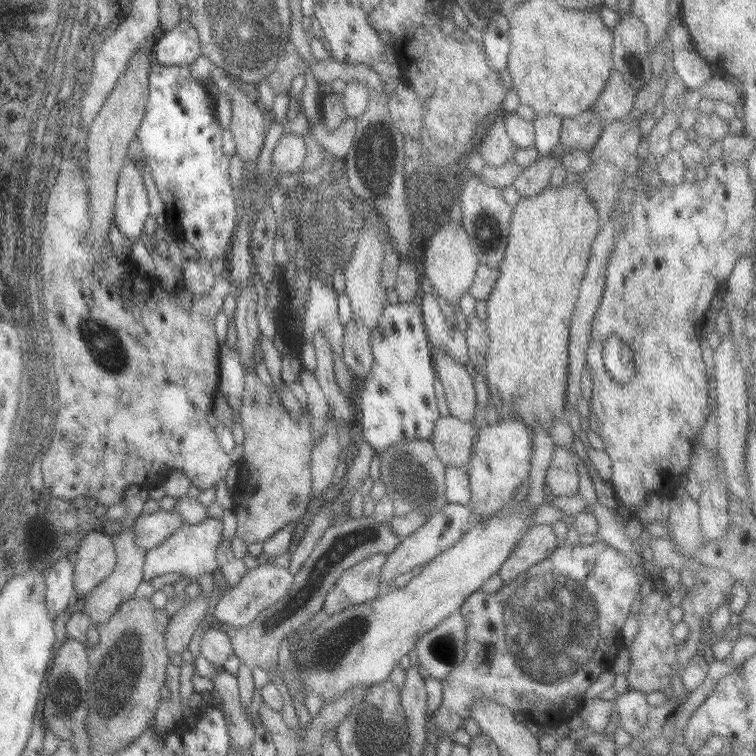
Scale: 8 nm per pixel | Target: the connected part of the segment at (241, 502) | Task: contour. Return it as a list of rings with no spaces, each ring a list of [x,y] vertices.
[[[255,342],[253,360],[244,367],[245,383],[239,404],[239,420],[242,430],[242,440],[239,448],[243,449],[243,456],[238,460],[237,483],[233,487],[233,503],[230,511],[237,518],[235,536],[245,545],[264,542],[275,532],[291,522],[297,522],[305,513],[311,500],[311,476],[309,473],[309,456],[312,448],[312,430],[309,425],[309,413],[303,407],[297,421],[293,421],[287,411],[280,405],[277,391],[271,391],[263,380],[255,375],[255,366],[263,362],[263,353],[259,342]]]

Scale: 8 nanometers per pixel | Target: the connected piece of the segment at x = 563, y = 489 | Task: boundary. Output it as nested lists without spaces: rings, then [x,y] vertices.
[[[554,446],[544,483],[551,496],[563,500],[567,497],[577,495],[577,464],[580,464],[580,462],[581,459],[576,455],[574,450],[571,450],[567,446]]]

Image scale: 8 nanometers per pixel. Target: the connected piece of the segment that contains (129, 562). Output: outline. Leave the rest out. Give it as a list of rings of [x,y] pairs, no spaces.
[[[128,528],[124,532],[117,532],[116,540],[113,540],[114,553],[116,556],[115,566],[111,569],[111,572],[99,583],[91,593],[87,595],[78,606],[81,612],[84,612],[86,616],[90,617],[91,625],[95,626],[95,623],[107,622],[115,612],[119,609],[119,606],[129,599],[132,599],[135,588],[142,580],[142,568],[143,558],[146,550],[135,545],[134,530]]]

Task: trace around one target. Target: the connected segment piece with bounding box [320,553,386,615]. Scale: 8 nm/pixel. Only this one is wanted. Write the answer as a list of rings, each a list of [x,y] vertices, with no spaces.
[[[368,555],[346,568],[325,594],[320,613],[331,615],[367,600],[376,598],[380,591],[379,572],[386,555]]]

